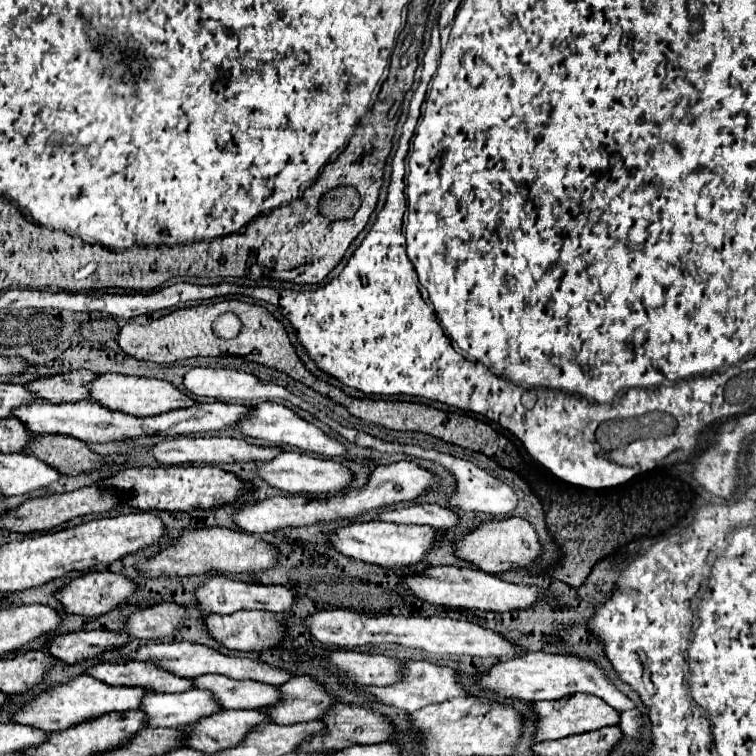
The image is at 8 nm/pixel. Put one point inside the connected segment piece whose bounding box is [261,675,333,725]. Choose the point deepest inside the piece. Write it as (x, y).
(302, 699)

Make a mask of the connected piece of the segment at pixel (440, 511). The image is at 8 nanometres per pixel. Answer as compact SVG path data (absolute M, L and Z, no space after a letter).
M409 505L395 511L383 511L379 515L381 521L391 523L405 523L405 525L429 525L435 529L447 529L457 523L457 515L451 509L439 507L439 505Z

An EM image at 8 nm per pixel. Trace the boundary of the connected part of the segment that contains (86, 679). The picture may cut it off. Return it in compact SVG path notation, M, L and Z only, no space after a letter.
M79 675L65 683L45 689L41 695L35 695L29 703L25 703L19 711L15 711L11 715L11 723L29 725L29 727L35 727L35 729L41 729L47 733L61 731L75 723L83 723L87 719L95 719L97 715L105 715L111 711L139 709L145 693L147 693L147 689L143 689L143 687L111 687L89 675Z

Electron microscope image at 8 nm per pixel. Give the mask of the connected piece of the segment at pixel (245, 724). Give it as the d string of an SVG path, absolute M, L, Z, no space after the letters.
M223 709L217 715L207 715L199 719L199 723L193 723L183 731L191 731L191 743L187 743L187 747L215 753L237 747L245 739L247 731L261 721L267 721L267 717L259 711Z

